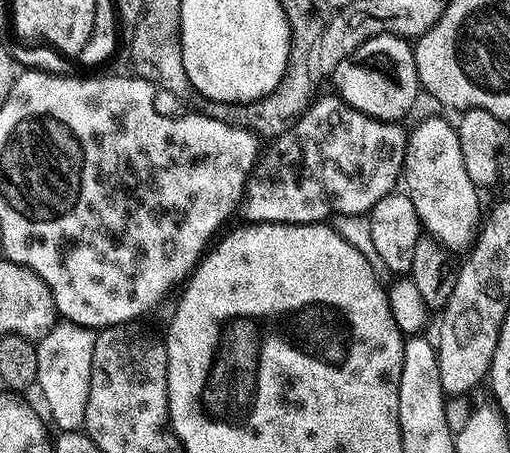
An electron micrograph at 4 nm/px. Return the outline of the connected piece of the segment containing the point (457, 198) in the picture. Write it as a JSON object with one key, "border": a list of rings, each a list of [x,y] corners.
{"border":[[[429,116],[426,120],[421,120],[417,125],[414,126],[413,132],[408,133],[407,143],[405,146],[405,166],[403,169],[403,188],[404,191],[411,198],[411,202],[415,206],[417,211],[417,216],[421,219],[421,223],[424,226],[424,229],[430,234],[436,237],[441,244],[444,244],[446,248],[450,250],[458,250],[457,248],[462,248],[462,250],[468,249],[472,245],[475,239],[475,233],[479,228],[479,219],[482,217],[483,208],[481,212],[481,200],[479,197],[479,190],[471,182],[471,178],[467,178],[467,170],[463,167],[463,150],[459,150],[459,138],[457,137],[456,127],[452,123],[448,124],[441,116]]]}

